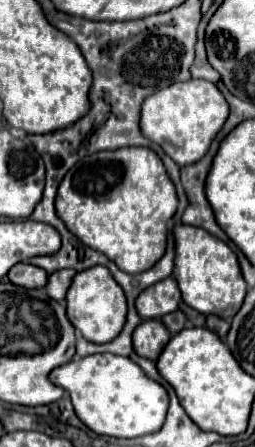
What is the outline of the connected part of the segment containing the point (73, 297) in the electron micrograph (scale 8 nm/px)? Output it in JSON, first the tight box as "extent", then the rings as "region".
{"extent":[67,266,127,342],"region":[[[93,266],[83,272],[77,272],[73,284],[67,292],[67,316],[71,324],[91,342],[111,342],[119,336],[125,316],[127,316],[127,298],[123,288],[113,280],[111,272],[105,266]]]}

